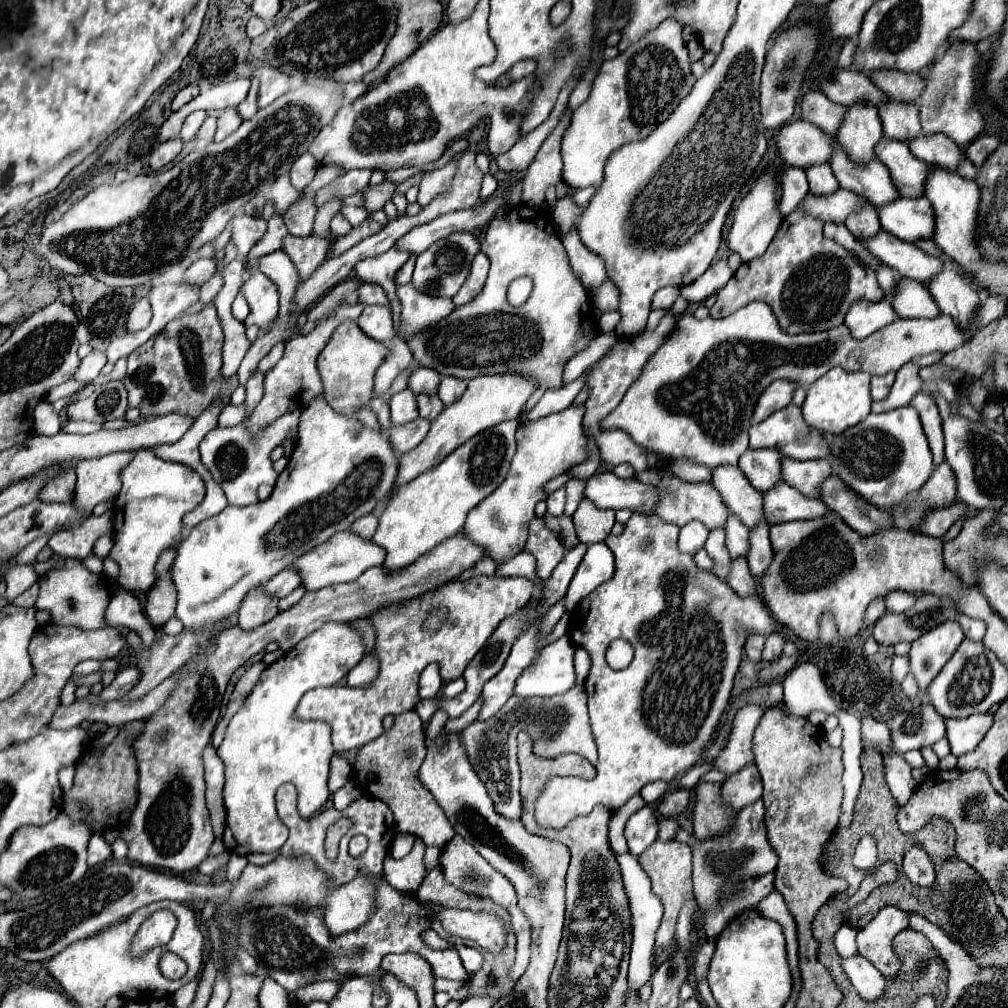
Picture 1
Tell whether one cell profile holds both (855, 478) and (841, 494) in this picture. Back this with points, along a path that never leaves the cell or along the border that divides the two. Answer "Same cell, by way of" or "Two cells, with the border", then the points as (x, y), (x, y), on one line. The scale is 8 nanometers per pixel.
Two cells, with the border (832, 474), (838, 475), (854, 492), (857, 492), (857, 495), (863, 496), (876, 508), (888, 510)

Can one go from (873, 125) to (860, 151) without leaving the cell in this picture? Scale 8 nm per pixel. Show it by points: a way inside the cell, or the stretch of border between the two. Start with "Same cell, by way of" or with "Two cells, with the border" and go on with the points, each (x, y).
Same cell, by way of (870, 139)

